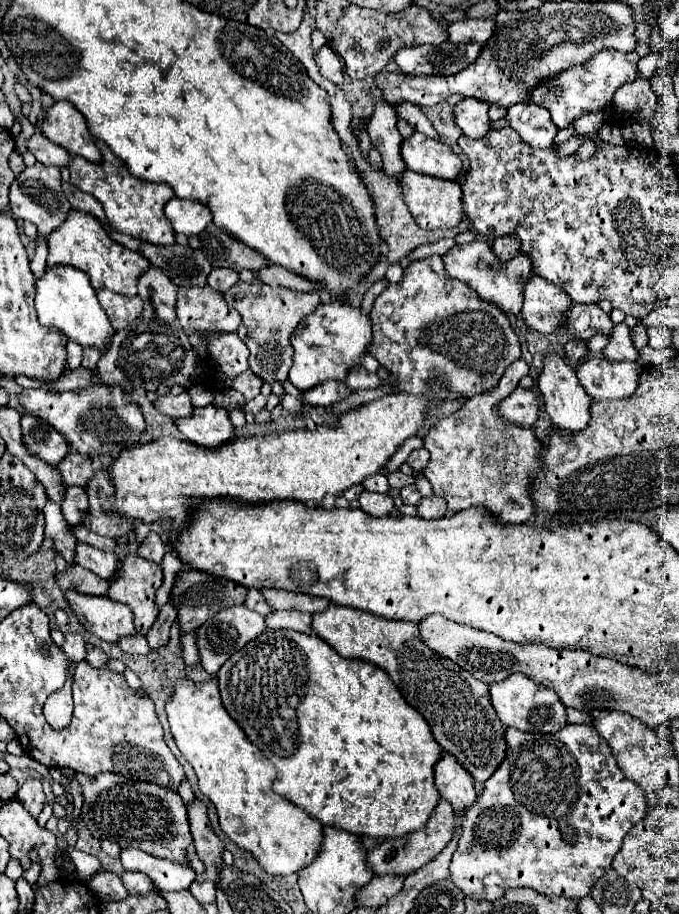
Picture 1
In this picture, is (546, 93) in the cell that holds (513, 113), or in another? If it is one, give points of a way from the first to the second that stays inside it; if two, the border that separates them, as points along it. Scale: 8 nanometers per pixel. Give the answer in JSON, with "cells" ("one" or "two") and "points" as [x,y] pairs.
{"cells":"two","points":[[527,101],[548,109],[555,125],[560,129]]}

